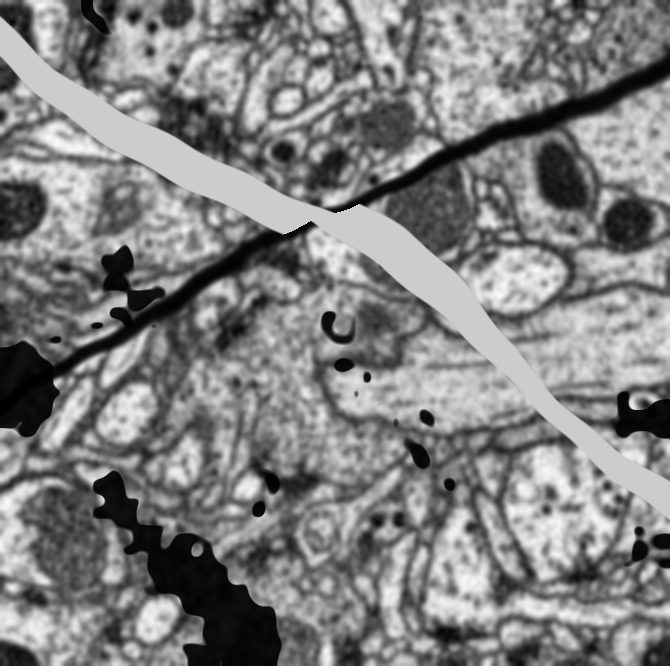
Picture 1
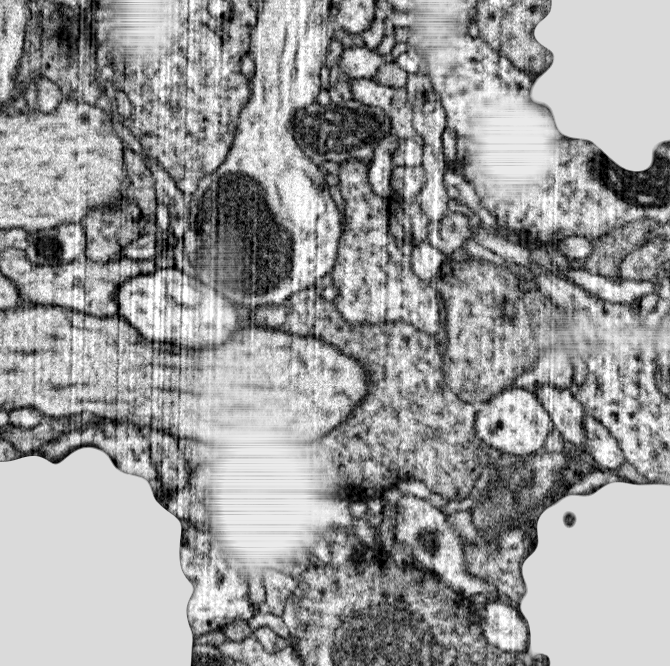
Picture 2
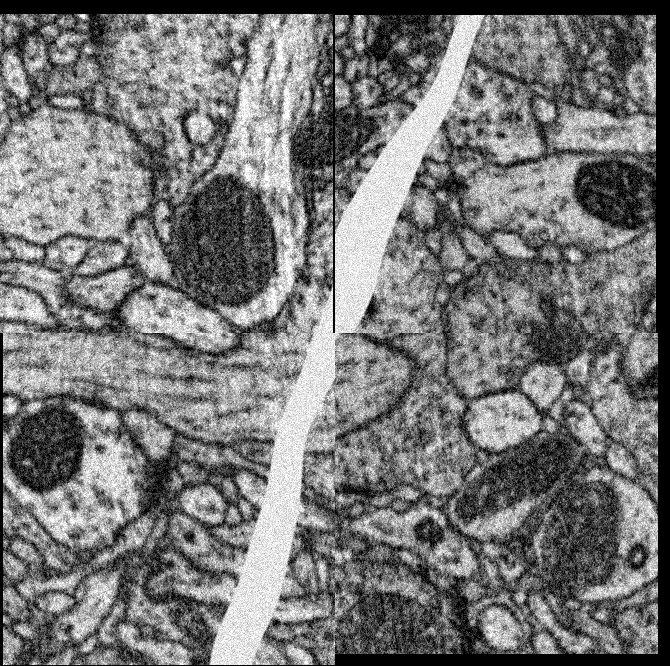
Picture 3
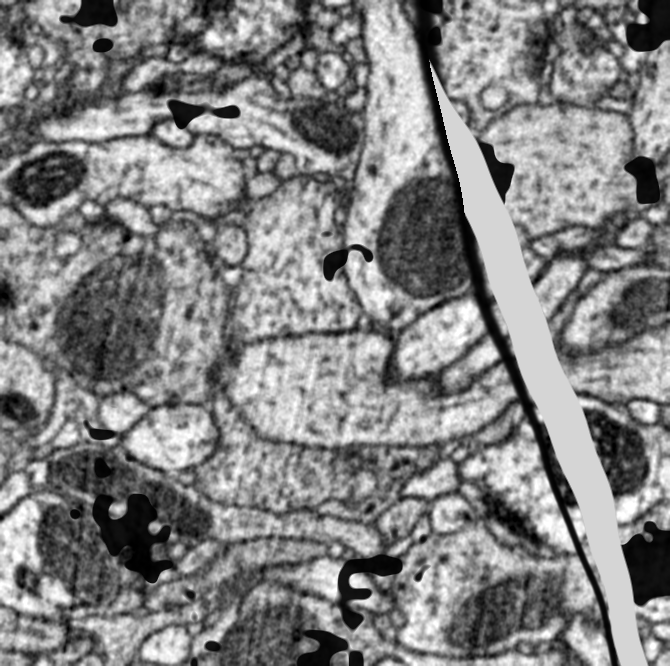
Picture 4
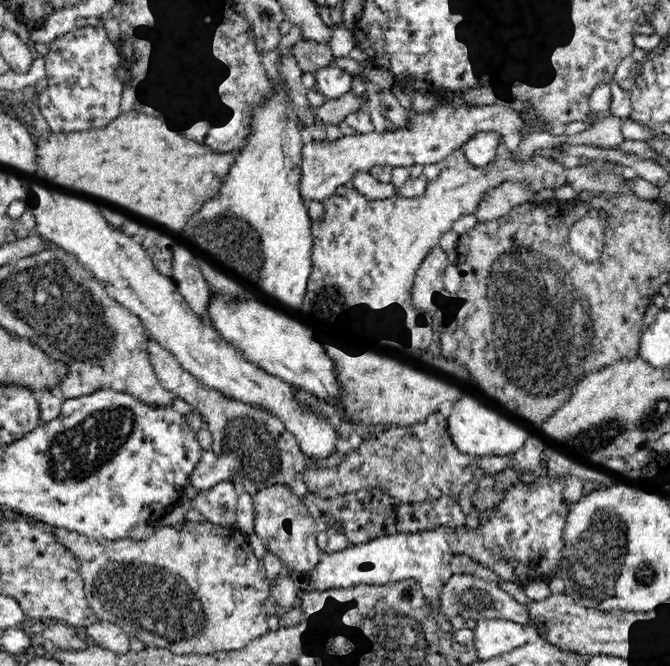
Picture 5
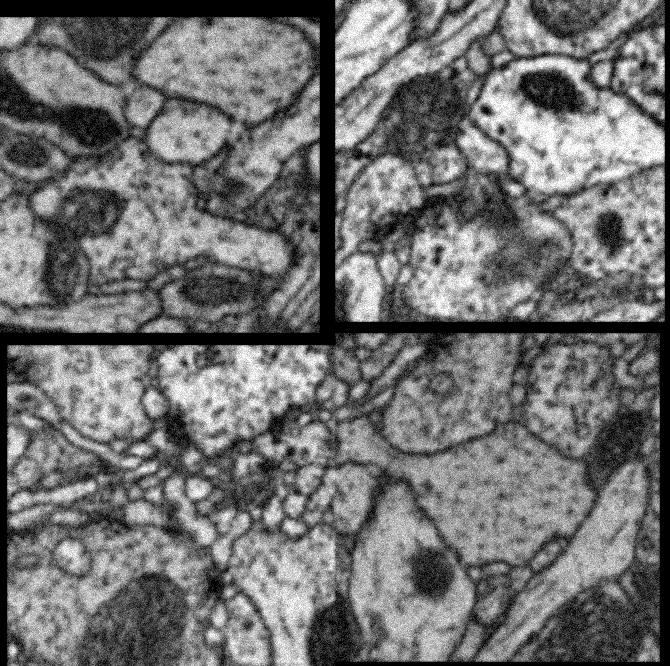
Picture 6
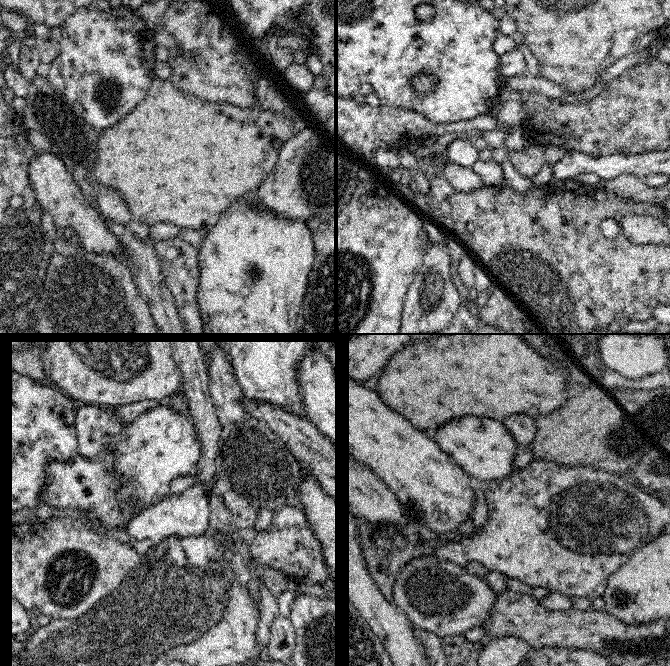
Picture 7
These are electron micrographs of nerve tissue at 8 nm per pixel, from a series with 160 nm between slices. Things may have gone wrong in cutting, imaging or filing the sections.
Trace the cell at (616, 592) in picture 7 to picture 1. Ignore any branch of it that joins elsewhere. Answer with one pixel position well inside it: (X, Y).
(45, 531)

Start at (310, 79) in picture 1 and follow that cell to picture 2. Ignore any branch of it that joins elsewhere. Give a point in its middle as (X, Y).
(360, 63)

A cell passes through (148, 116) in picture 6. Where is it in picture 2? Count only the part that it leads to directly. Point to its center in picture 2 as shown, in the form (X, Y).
(555, 370)

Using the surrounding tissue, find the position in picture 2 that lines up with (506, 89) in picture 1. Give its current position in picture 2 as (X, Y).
(182, 80)

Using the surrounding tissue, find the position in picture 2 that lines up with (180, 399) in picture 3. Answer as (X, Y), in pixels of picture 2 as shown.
(196, 408)

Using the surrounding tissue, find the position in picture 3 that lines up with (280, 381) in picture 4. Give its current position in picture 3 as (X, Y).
(397, 375)

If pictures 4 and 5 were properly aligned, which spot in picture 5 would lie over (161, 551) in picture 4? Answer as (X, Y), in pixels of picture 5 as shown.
(509, 535)

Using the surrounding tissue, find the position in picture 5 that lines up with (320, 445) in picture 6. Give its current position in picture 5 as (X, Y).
(349, 113)

